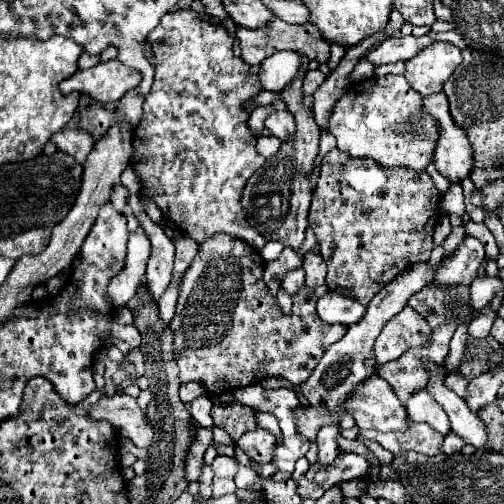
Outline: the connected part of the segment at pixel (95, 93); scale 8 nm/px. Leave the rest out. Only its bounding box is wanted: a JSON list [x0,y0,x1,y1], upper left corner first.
[59,60,141,104]

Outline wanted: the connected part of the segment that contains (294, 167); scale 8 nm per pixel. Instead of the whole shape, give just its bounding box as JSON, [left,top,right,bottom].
[243,54,319,250]

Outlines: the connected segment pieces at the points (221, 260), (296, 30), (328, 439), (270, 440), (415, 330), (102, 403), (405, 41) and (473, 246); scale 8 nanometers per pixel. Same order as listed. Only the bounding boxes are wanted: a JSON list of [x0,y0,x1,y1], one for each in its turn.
[[169,234,345,396],[237,20,329,64],[317,424,339,466],[237,428,275,464],[375,306,431,364],[91,394,155,448],[365,36,433,66],[435,234,485,286]]

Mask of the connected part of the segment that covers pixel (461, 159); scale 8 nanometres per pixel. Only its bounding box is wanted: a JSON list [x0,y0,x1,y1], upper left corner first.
[423,92,473,184]

